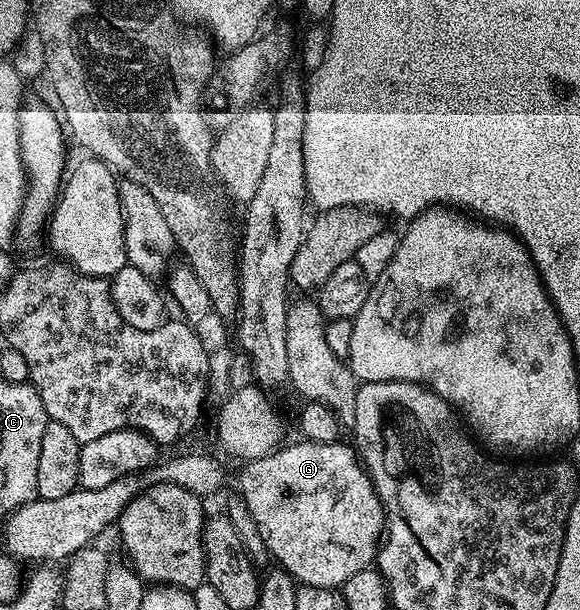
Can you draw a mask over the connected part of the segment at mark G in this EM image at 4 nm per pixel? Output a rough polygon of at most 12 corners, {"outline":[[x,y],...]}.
{"outline":[[350,443],[242,465],[272,561],[308,588],[370,569],[385,513]]}

